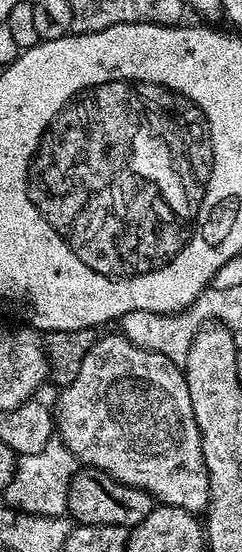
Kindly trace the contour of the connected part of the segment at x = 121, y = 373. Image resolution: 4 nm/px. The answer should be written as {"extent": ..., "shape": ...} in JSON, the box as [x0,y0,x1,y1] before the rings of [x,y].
{"extent":[54,332,210,515],"shape":[[[113,332],[113,334],[106,335],[105,338],[104,335],[97,337],[96,343],[90,348],[90,352],[86,352],[86,360],[82,360],[82,369],[78,371],[78,376],[74,376],[74,384],[63,387],[59,393],[60,395],[56,398],[56,406],[54,405],[55,433],[60,441],[66,444],[66,448],[70,448],[70,452],[85,467],[93,470],[104,470],[110,476],[114,476],[114,480],[146,491],[157,503],[186,508],[195,515],[207,511],[210,484],[208,483],[208,473],[202,456],[202,440],[198,432],[198,420],[194,420],[194,408],[190,408],[190,388],[184,379],[183,369],[177,363],[170,361],[166,356],[156,354],[152,350],[135,346],[123,334]]]}

